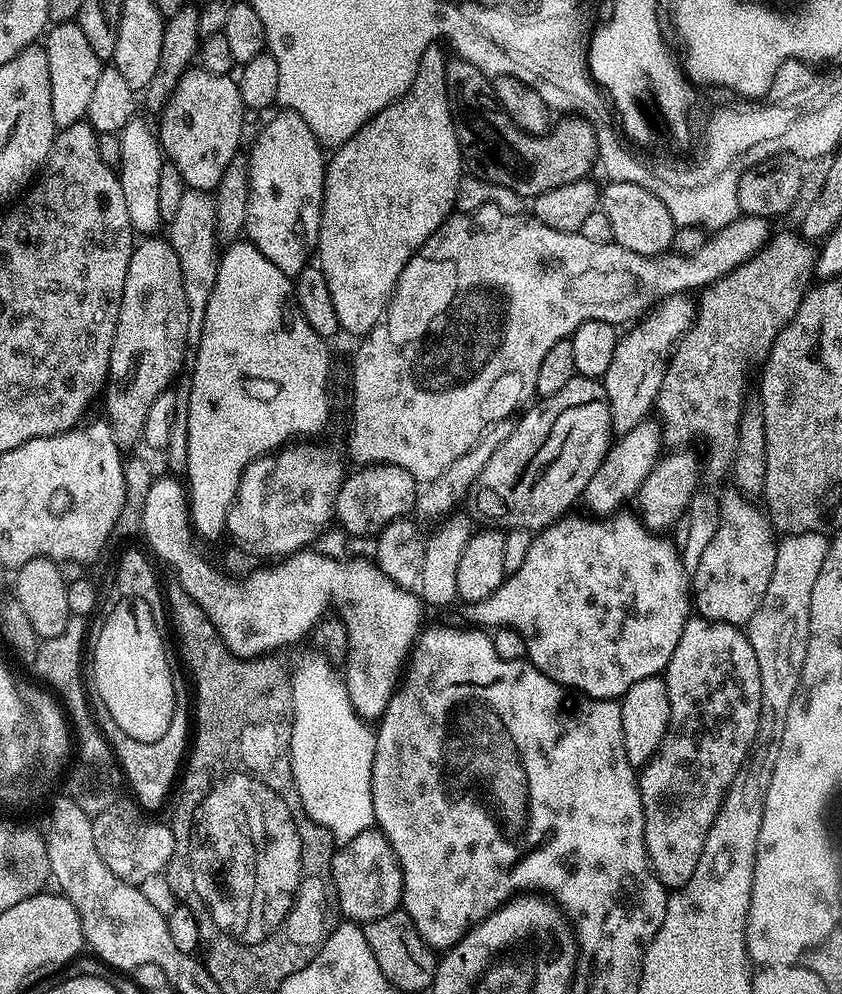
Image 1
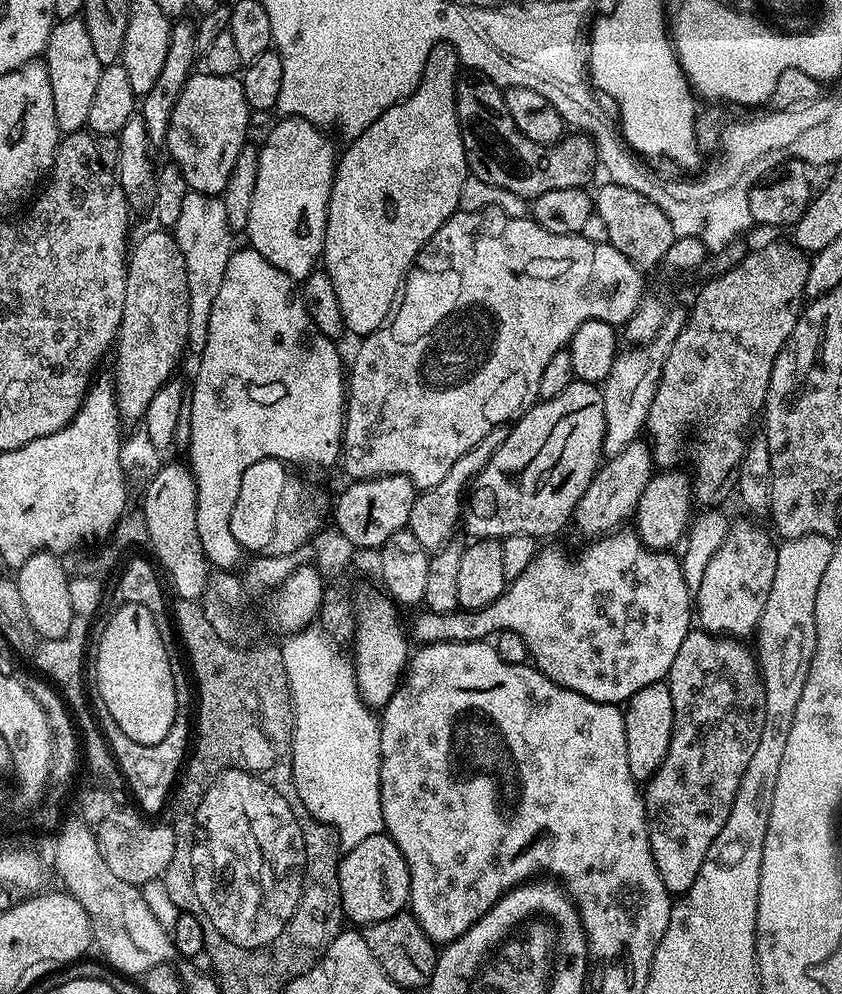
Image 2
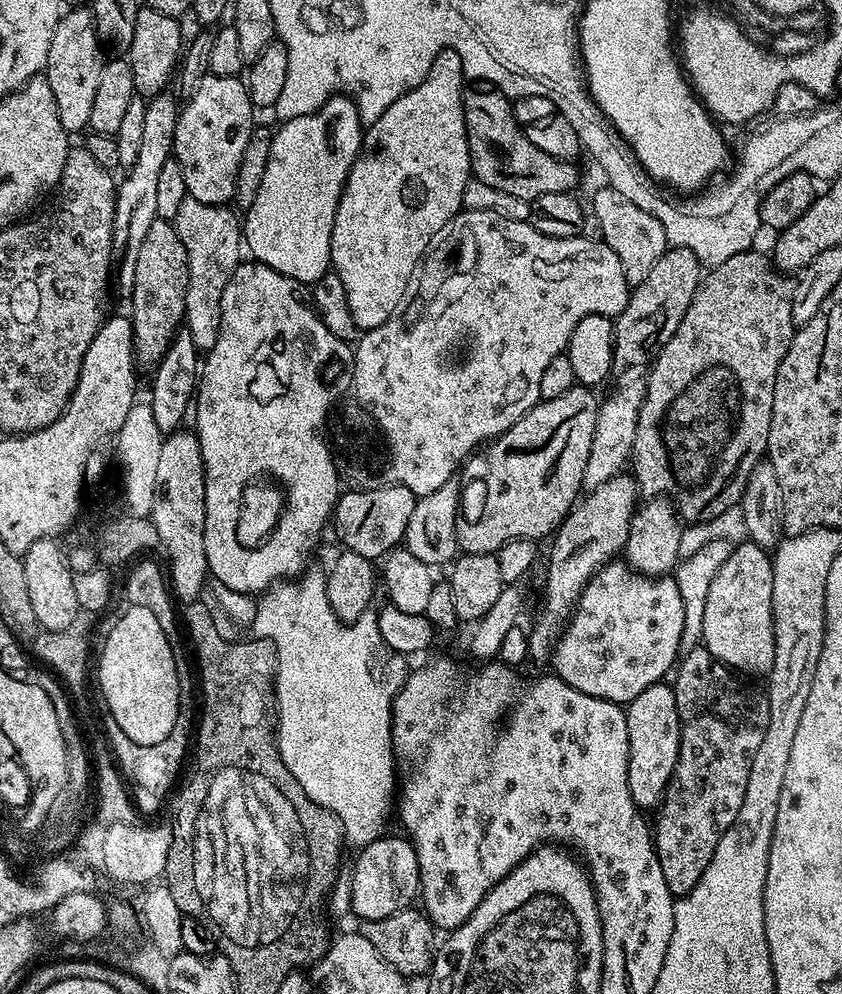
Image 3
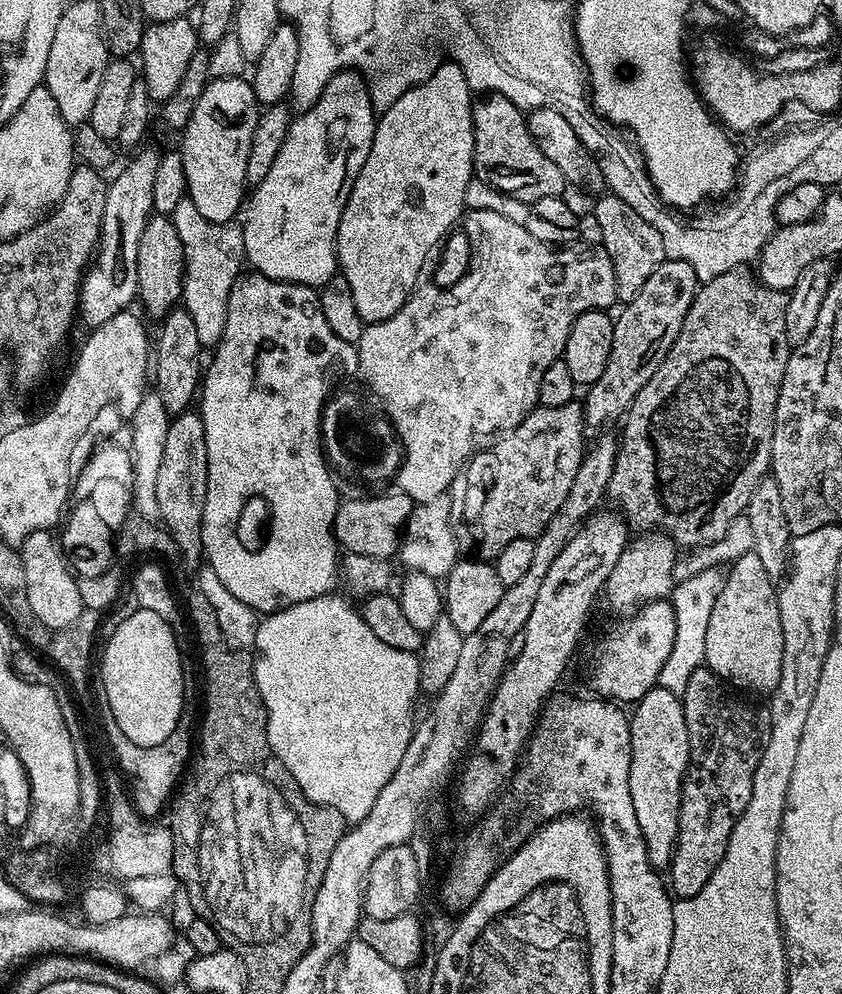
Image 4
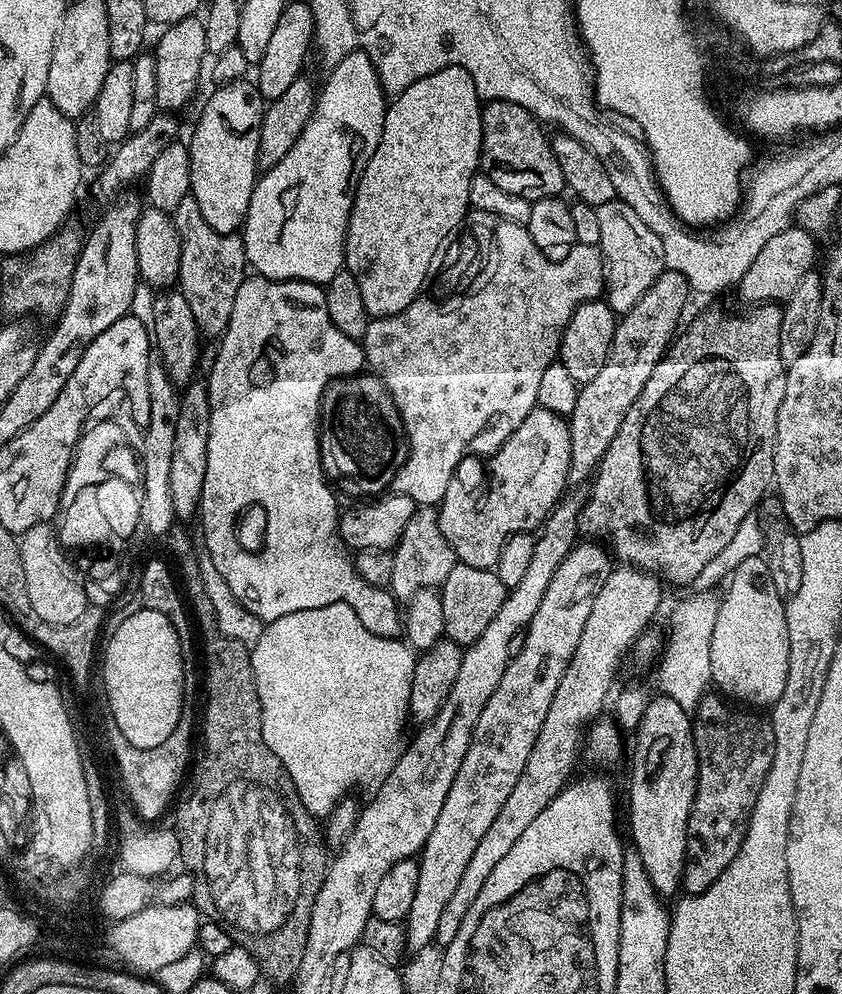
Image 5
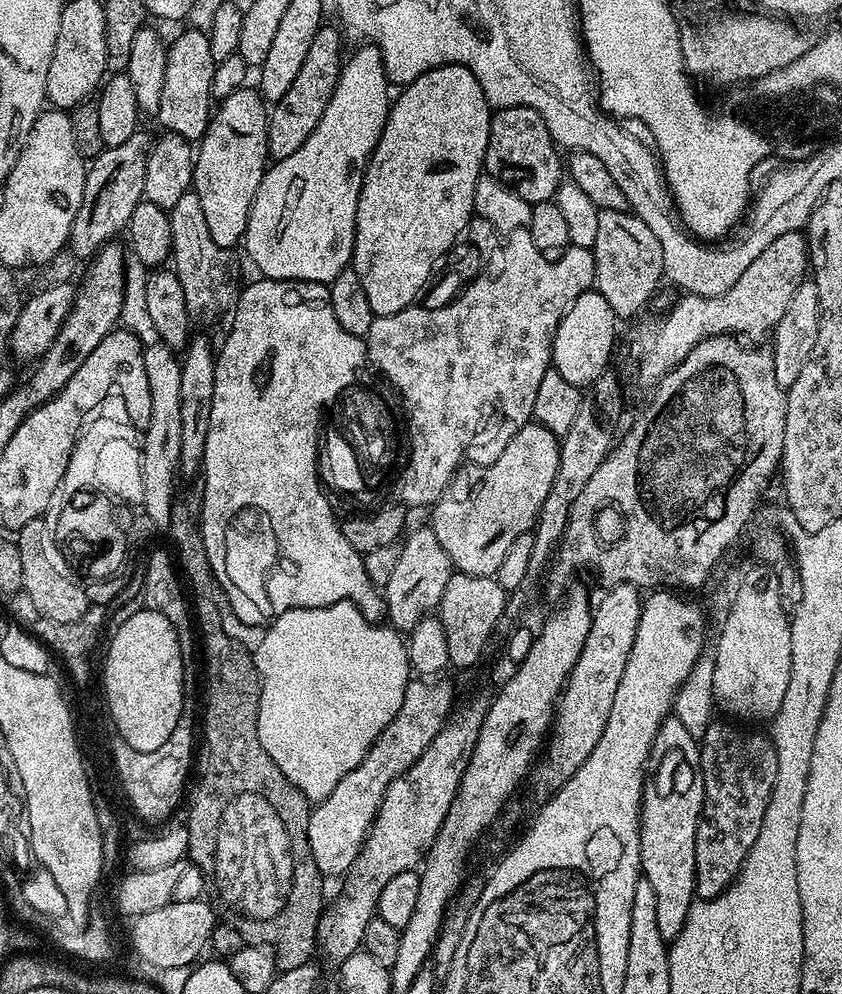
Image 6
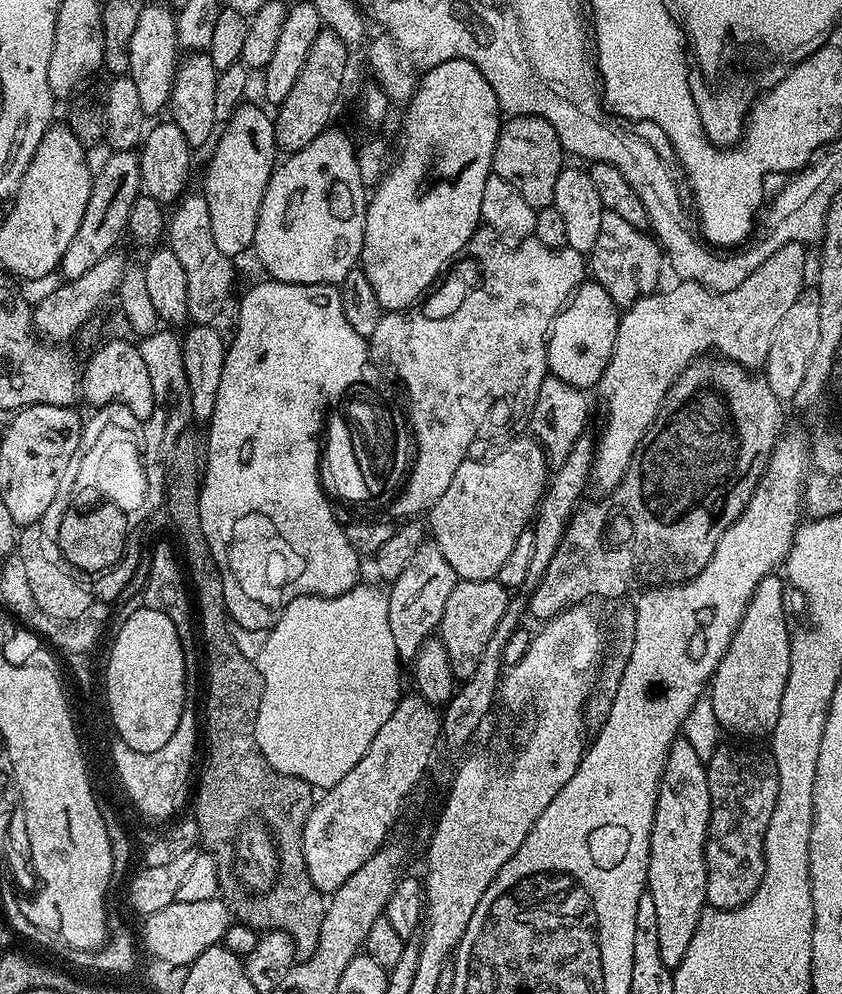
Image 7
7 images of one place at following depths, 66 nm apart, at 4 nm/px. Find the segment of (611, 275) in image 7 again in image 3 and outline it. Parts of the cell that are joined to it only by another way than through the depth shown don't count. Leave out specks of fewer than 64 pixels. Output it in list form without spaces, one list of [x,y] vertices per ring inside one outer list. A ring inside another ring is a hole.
[[[603,186],[592,196],[592,208],[590,204],[590,216],[596,219],[596,224],[600,227],[599,235],[605,244],[618,254],[618,262],[622,262],[622,270],[626,274],[626,282],[630,286],[635,286],[650,274],[654,262],[662,258],[662,254],[668,251],[670,245],[666,238],[666,230],[654,214],[642,210],[642,206],[634,206],[630,198],[626,198],[617,188]]]

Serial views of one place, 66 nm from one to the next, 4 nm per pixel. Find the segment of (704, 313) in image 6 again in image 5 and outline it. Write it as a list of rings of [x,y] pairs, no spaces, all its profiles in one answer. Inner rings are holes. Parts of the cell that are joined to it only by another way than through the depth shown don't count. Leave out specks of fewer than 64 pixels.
[[[790,226],[774,234],[774,238],[770,238],[770,242],[762,246],[758,258],[750,262],[750,270],[746,270],[739,282],[738,291],[745,300],[745,305],[787,302],[794,290],[798,290],[798,282],[802,282],[802,278],[806,278],[806,274],[817,267],[816,240],[817,237],[813,233],[799,226]]]

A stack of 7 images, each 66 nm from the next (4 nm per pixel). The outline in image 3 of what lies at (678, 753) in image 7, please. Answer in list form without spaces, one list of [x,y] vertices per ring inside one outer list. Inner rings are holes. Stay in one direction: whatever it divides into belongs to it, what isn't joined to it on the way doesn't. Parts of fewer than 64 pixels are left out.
[[[651,684],[626,706],[628,731],[628,785],[637,808],[652,810],[664,799],[664,791],[674,774],[680,745],[680,715],[673,685]]]

